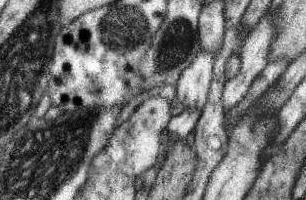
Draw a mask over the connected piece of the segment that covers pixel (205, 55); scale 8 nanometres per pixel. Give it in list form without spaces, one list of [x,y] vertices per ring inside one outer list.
[[[200,48],[192,65],[186,67],[184,75],[177,81],[176,98],[186,109],[204,109],[209,100],[215,59],[214,53]]]

